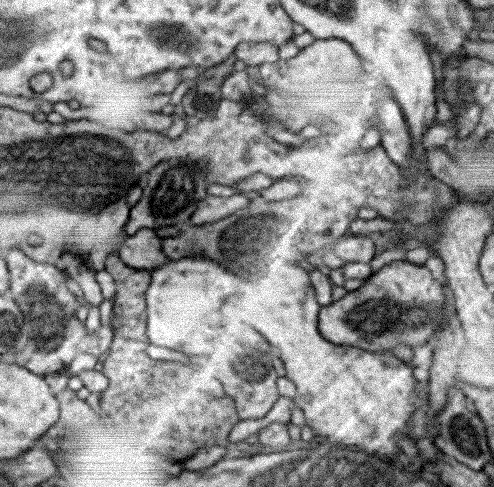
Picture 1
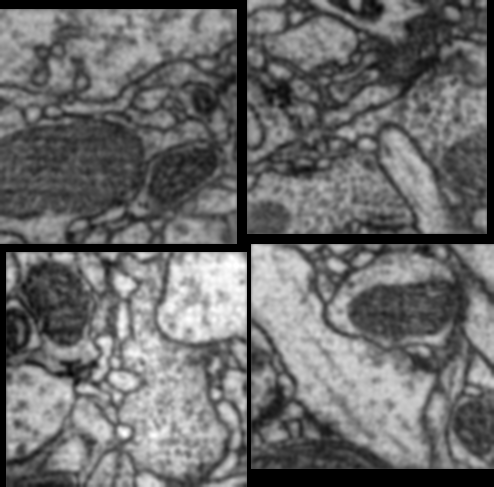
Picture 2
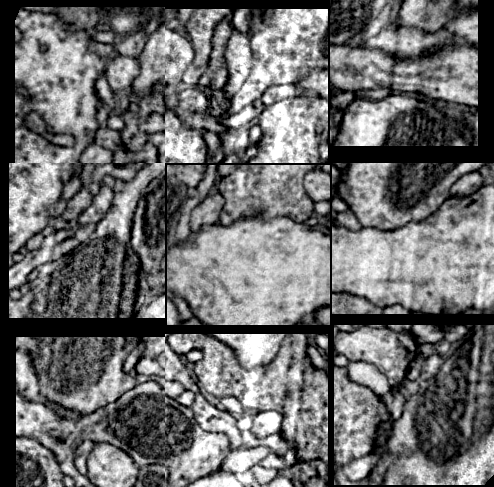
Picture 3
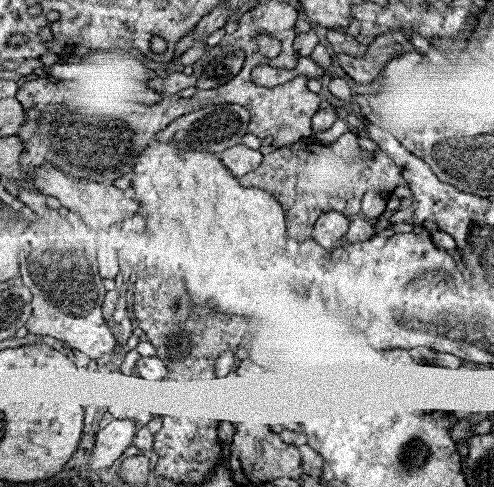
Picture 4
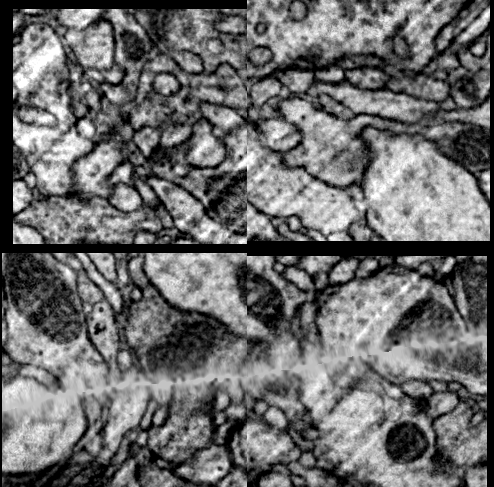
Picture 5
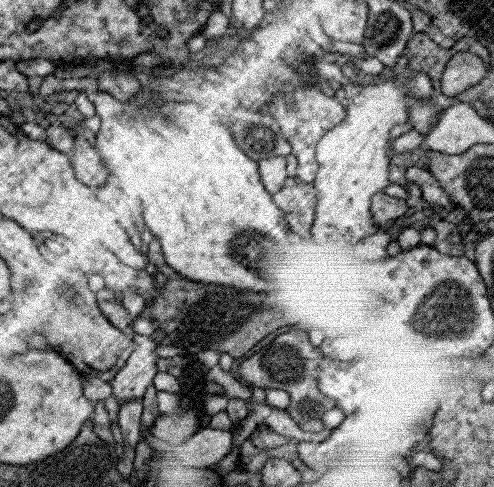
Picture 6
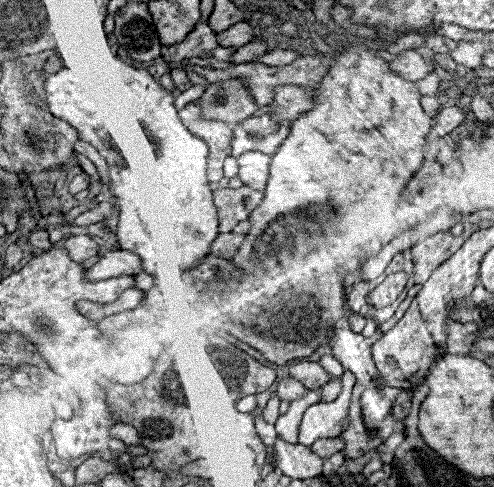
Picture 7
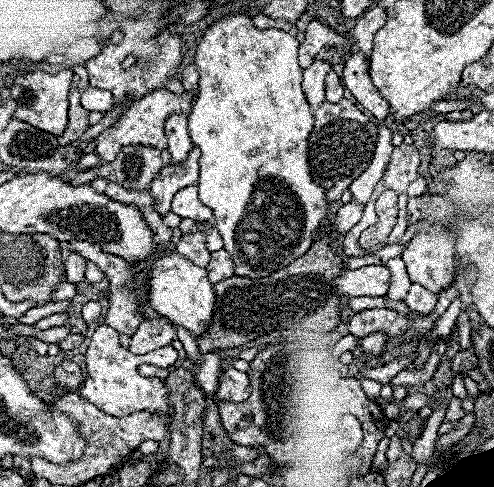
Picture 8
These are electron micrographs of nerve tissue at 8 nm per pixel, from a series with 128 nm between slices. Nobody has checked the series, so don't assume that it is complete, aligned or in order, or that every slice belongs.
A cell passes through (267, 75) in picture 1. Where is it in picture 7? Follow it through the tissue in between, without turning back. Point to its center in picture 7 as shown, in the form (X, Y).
(179, 9)

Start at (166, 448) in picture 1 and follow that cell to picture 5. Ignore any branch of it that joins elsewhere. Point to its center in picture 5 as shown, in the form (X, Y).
(183, 353)

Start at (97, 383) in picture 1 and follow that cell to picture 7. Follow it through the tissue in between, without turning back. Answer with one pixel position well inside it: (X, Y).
(329, 392)

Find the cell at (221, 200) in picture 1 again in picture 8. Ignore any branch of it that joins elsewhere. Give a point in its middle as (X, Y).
(186, 204)

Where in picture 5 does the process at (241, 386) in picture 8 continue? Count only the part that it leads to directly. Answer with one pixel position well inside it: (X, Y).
(358, 323)

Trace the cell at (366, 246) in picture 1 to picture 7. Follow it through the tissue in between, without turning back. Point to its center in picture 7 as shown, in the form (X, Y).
(167, 161)

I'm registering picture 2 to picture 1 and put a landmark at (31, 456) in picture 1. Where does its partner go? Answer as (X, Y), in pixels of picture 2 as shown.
(42, 454)

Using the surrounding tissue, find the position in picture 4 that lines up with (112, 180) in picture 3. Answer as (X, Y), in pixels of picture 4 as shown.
(183, 85)

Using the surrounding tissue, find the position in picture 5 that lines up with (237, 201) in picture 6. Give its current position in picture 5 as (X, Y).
(462, 209)

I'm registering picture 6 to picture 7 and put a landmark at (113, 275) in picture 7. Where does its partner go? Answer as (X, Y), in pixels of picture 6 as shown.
(378, 264)

